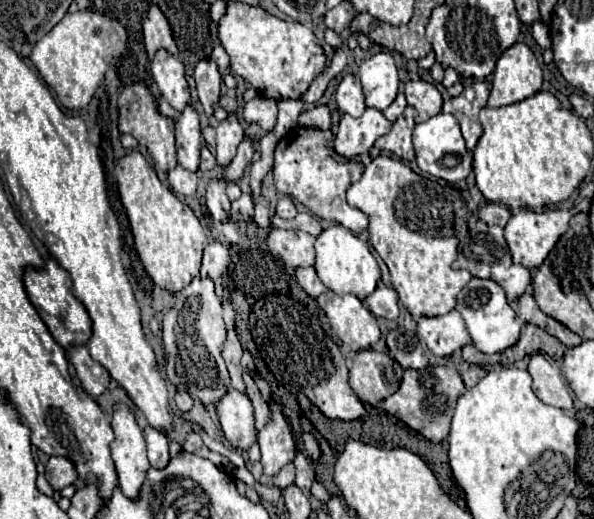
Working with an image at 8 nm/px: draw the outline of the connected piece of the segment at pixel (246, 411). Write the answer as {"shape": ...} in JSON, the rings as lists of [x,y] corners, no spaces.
{"shape":[[[228,389],[216,403],[216,415],[222,425],[224,437],[236,449],[248,449],[256,441],[252,403],[246,393]]]}

